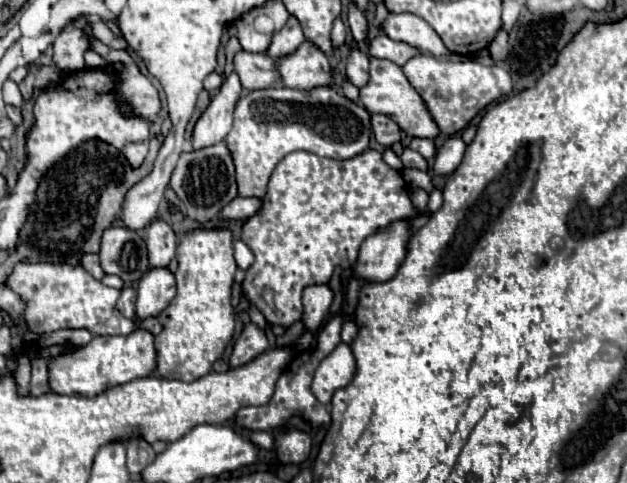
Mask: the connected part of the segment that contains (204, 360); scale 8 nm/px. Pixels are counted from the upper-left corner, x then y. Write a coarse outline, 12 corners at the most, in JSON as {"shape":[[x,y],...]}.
{"shape":[[231,230],[177,244],[157,374],[193,382],[233,336]]}

